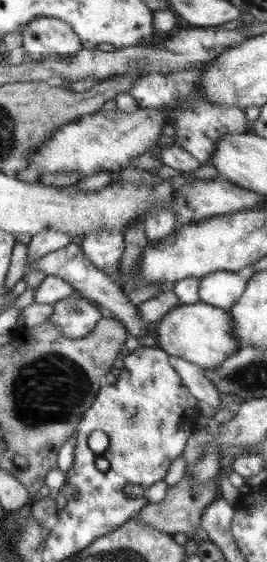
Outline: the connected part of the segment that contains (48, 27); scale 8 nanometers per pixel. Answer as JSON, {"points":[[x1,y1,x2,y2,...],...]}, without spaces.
{"points":[[39,17,21,32,25,60,39,61,51,55,70,58,83,48,72,27,56,17]]}

